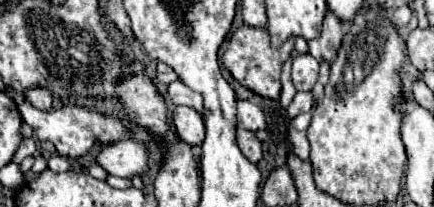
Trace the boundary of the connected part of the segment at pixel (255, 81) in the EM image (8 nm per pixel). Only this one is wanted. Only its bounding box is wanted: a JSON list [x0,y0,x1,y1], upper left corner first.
[222,26,294,100]

